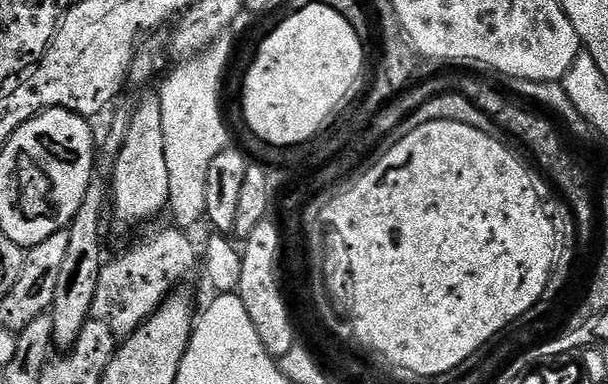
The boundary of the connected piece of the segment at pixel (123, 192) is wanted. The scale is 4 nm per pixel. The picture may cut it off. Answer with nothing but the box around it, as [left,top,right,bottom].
[109,97,169,223]

